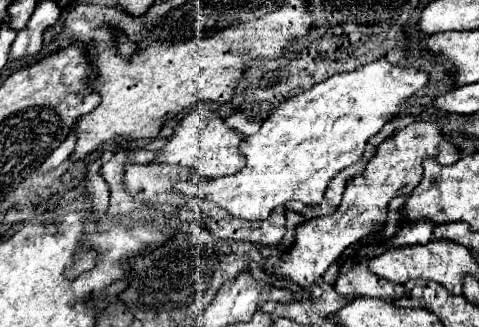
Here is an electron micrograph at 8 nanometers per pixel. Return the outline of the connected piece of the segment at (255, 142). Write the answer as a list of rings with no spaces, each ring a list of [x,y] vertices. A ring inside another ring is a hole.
[[[386,60],[370,62],[354,72],[336,74],[298,96],[284,100],[280,108],[276,108],[264,120],[262,128],[254,136],[242,140],[240,152],[248,160],[246,168],[242,168],[232,176],[216,178],[202,186],[192,182],[178,182],[176,192],[184,196],[198,196],[202,192],[204,200],[214,202],[216,206],[228,210],[228,214],[232,214],[234,218],[242,220],[266,220],[276,206],[282,206],[288,200],[300,200],[308,206],[316,206],[320,204],[328,182],[340,170],[360,162],[368,138],[378,134],[382,126],[398,114],[398,108],[426,84],[428,84],[428,72],[418,68],[400,68]]]

